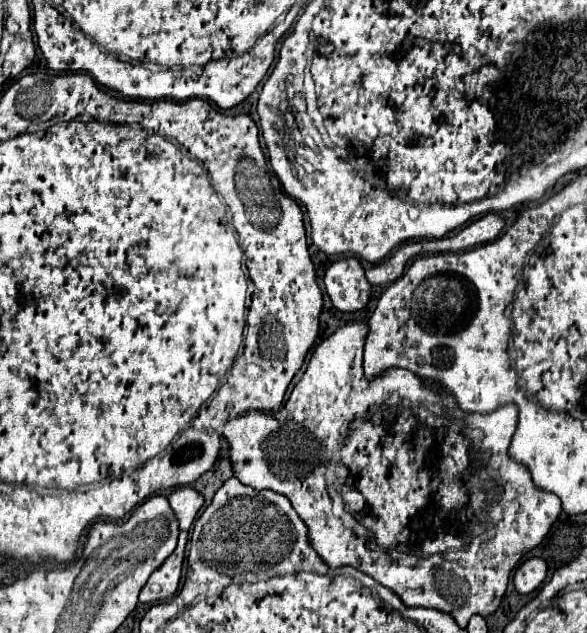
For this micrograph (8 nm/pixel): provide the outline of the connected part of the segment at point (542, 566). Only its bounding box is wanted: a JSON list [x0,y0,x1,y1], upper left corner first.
[514,557,546,595]

